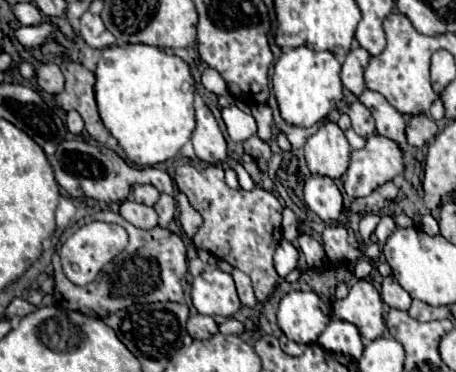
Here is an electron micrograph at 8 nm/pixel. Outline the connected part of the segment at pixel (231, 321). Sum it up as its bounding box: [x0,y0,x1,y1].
[219,318,244,335]

